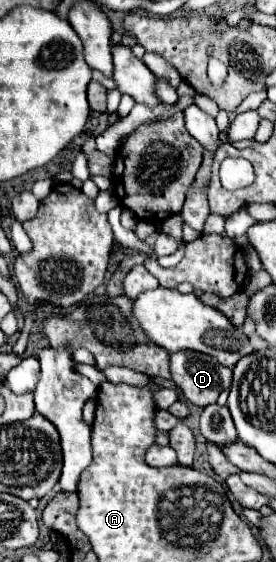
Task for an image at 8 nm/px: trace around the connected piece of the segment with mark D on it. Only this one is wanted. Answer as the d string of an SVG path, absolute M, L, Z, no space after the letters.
M200 352L170 354L170 372L184 398L198 408L216 404L220 392L232 380L230 368L222 368L218 360Z

